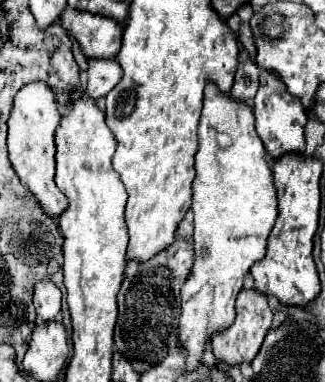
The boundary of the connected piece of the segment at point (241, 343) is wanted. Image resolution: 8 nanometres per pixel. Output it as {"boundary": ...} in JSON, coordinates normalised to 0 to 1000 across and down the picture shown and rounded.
{"boundary":[[[742,759],[729,775],[729,791],[723,791],[723,812],[729,812],[729,832],[723,832],[717,853],[698,859],[686,874],[668,874],[649,890],[668,948],[686,948],[698,958],[772,948],[791,932],[791,921],[809,901],[809,885],[834,859],[834,838],[840,838],[840,812],[828,806],[822,780],[791,759]]]}

